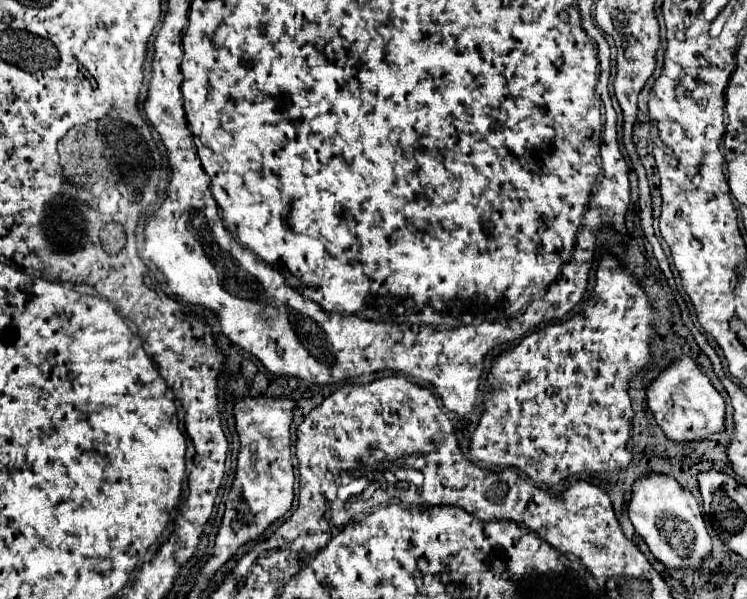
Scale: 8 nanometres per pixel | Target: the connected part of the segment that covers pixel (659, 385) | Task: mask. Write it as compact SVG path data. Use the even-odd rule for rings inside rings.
M678 356L670 368L652 380L652 384L646 388L646 404L666 436L676 442L716 438L716 434L724 432L724 398L712 386L698 362L690 356Z

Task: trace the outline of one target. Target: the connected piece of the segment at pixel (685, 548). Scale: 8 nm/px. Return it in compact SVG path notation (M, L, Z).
M646 472L632 486L632 496L628 502L630 522L648 544L650 552L666 568L698 568L710 554L712 540L706 530L698 500L692 492L684 490L672 476L660 472Z

